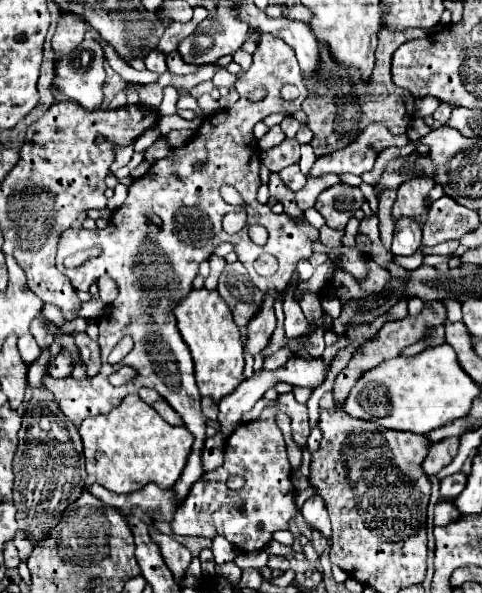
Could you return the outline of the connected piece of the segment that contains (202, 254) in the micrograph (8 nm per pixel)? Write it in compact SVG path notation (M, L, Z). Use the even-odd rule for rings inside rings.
M260 37L260 47L254 53L252 67L240 75L236 81L236 91L240 93L240 99L234 103L230 109L222 109L214 115L208 115L200 129L194 133L194 137L186 143L186 147L172 149L166 159L156 161L148 173L140 179L136 179L132 185L144 185L144 201L148 197L148 203L144 201L134 201L134 197L128 197L120 209L112 213L112 219L108 221L106 229L94 229L88 231L84 227L70 227L62 233L60 243L58 243L58 255L72 255L76 249L86 249L100 245L102 255L90 259L78 269L62 269L66 277L72 281L72 285L80 291L88 291L88 287L100 277L100 275L110 275L118 287L120 293L112 305L106 307L106 313L98 321L98 343L102 349L102 369L96 377L88 379L88 383L70 383L70 379L54 379L54 377L44 377L44 389L52 391L54 401L62 409L62 413L74 423L80 425L86 417L94 415L104 415L110 413L114 407L122 403L122 399L130 393L138 393L140 387L148 387L160 393L170 407L182 417L186 429L194 437L192 451L188 455L186 467L178 479L178 483L172 487L176 493L176 505L184 501L184 497L190 493L190 487L198 477L204 475L202 469L202 449L206 441L206 417L200 407L200 393L198 387L194 385L194 363L190 361L190 349L186 349L186 343L182 337L178 337L178 329L174 329L174 319L170 317L170 305L186 293L186 289L192 289L192 279L198 273L198 265L212 255L212 251L220 243L232 243L234 249L240 253L240 263L246 265L254 285L262 289L264 293L268 291L284 291L292 271L296 269L296 263L300 259L308 259L312 255L312 241L318 239L318 229L314 229L308 221L292 221L288 215L274 215L270 207L260 205L256 199L260 183L260 165L266 165L270 173L278 173L282 167L294 165L300 161L300 143L296 139L286 139L280 145L260 151L258 139L254 137L252 129L258 121L273 113L296 113L301 110L302 101L306 99L306 87L302 83L302 73L296 61L294 51L278 37ZM284 83L292 83L298 89L302 89L300 97L294 101L284 101L280 97L280 89ZM254 87L264 87L268 89L268 97L264 101L252 103L248 99L250 91ZM202 163L202 171L198 171L194 165ZM180 185L190 185L190 197L186 195L186 187ZM222 185L232 185L244 199L246 207L246 227L236 233L236 235L226 235L222 229L222 217L230 211L236 211L236 207L228 205L222 201L220 187ZM146 211L158 213L158 217L164 221L164 227L158 229L156 225L146 225L148 217L144 215ZM252 225L262 225L268 231L268 243L264 247L258 247L252 243L248 237L248 227ZM262 253L272 253L280 269L274 277L266 279L260 277L252 263L262 255ZM130 335L134 339L134 349L124 357L124 361L110 365L106 363L108 353L116 347L116 343L124 337ZM156 347L166 347L170 353L166 357L158 353ZM120 367L132 367L140 371L136 375L136 383L126 383L120 387L108 385L108 375L118 371Z

